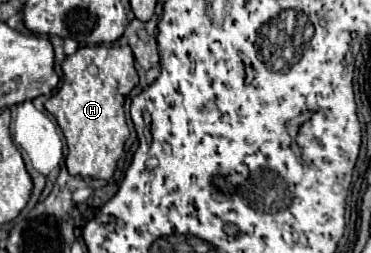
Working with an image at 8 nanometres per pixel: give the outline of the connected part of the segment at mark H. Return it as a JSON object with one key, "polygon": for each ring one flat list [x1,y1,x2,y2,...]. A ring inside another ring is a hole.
{"polygon":[[128,46,80,47,62,61,62,73,62,87,44,107,54,115,66,137,68,173,90,179,110,179,130,135,124,115,124,97,138,83,134,55]]}

